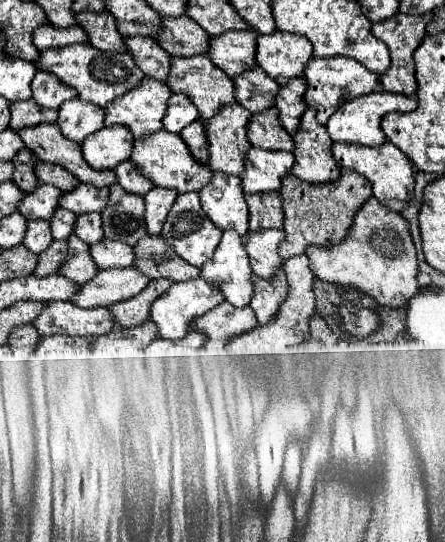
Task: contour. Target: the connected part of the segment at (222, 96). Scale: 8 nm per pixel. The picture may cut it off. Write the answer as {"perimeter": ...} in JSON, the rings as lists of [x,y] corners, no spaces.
{"perimeter":[[[199,53],[193,57],[171,57],[171,71],[165,79],[165,85],[171,89],[171,93],[187,95],[195,103],[203,119],[209,119],[209,115],[213,115],[213,111],[217,111],[221,103],[235,103],[231,77],[227,77],[219,67],[215,67],[207,53]]]}

